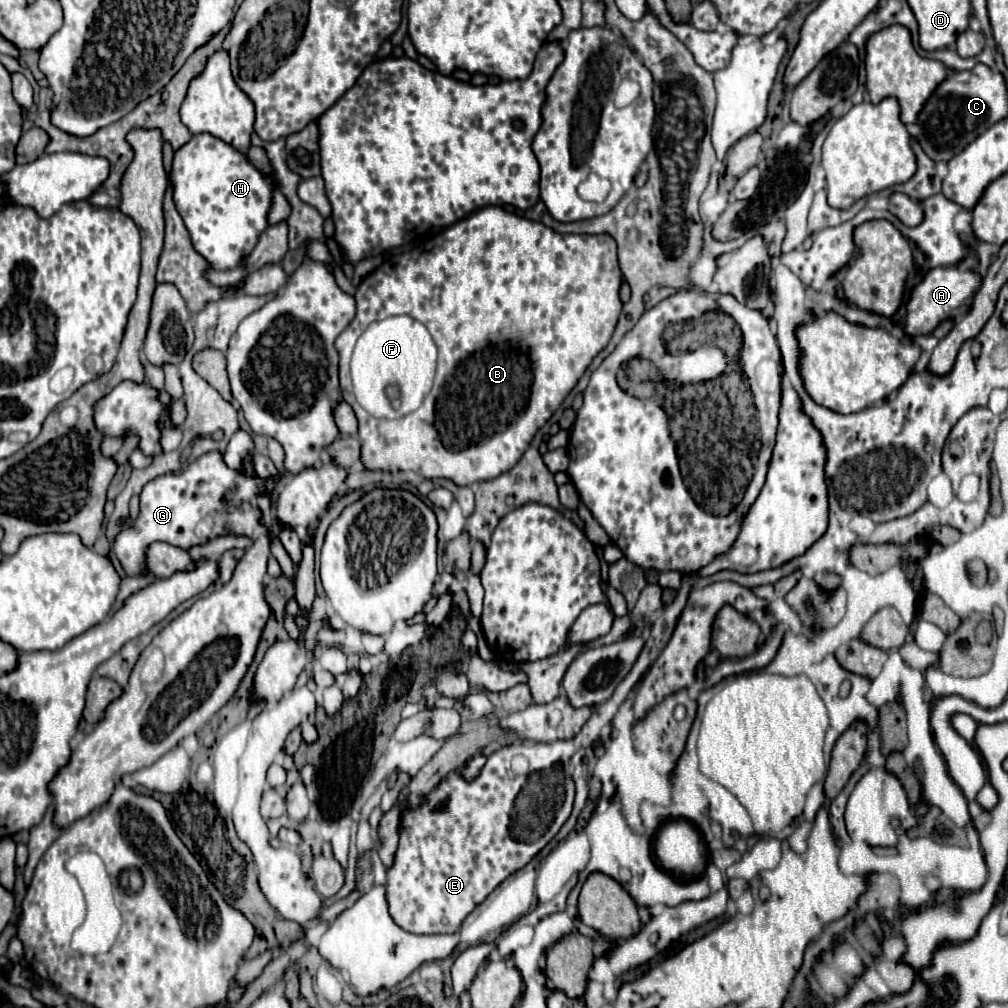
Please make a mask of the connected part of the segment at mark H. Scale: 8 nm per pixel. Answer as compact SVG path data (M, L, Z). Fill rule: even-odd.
M201 133L191 137L191 141L175 153L169 183L175 189L173 199L191 233L193 247L213 265L213 269L235 269L239 261L253 251L259 235L267 229L267 213L273 197L271 179L261 175L241 151L209 133Z

